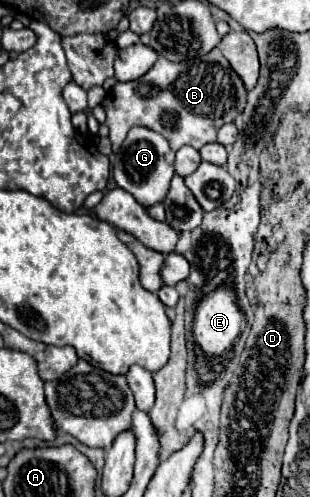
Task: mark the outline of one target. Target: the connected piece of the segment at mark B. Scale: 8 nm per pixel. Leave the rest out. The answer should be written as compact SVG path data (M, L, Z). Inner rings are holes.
M219 48L189 62L169 62L159 56L155 66L141 78L131 82L117 82L103 100L107 114L105 124L109 126L109 138L113 152L117 152L133 126L145 126L165 136L173 150L189 144L203 148L217 140L217 130L233 122L235 116L245 108L247 90L231 64L225 60Z

